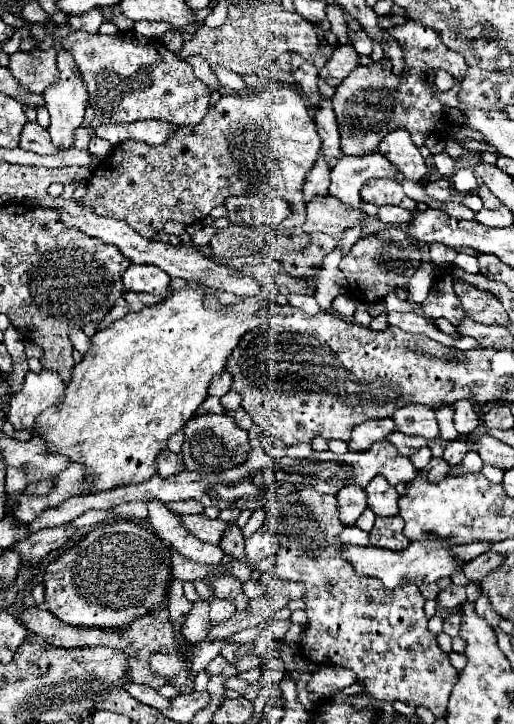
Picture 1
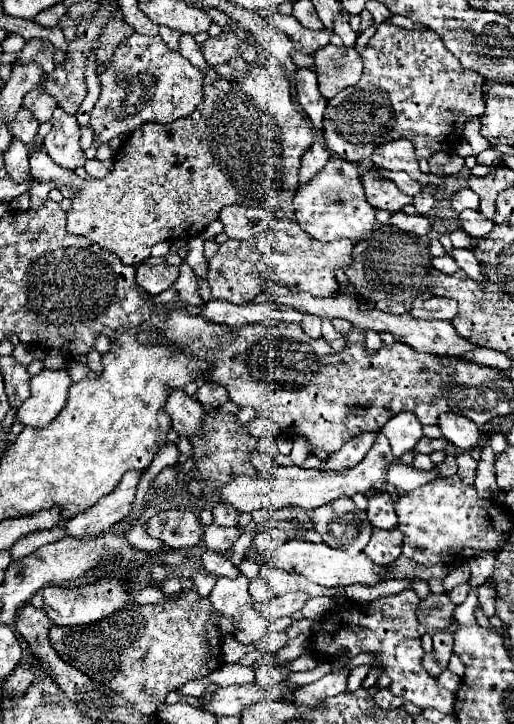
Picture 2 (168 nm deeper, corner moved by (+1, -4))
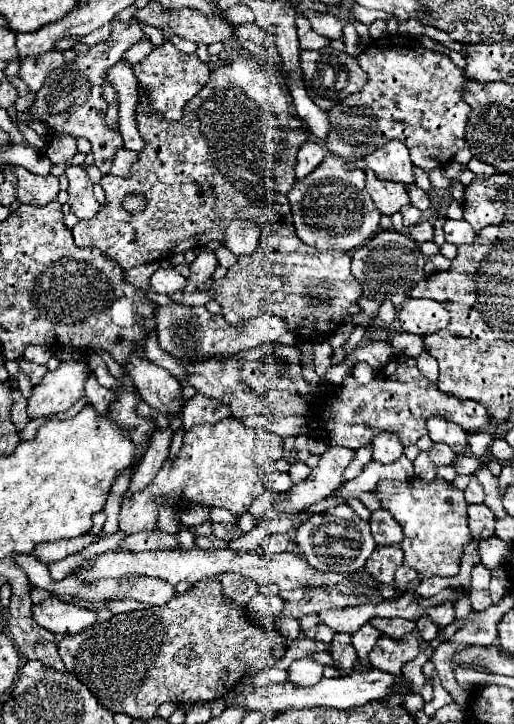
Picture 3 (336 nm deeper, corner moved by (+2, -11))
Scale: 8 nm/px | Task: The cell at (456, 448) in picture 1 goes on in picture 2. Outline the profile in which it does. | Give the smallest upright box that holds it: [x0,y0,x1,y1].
[457,452,477,484]

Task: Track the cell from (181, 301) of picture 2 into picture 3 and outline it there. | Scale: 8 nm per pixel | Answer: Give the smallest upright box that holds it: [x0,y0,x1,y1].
[182,247,218,293]

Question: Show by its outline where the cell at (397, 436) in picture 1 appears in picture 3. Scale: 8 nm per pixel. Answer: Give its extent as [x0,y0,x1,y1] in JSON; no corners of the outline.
[428,443,456,465]

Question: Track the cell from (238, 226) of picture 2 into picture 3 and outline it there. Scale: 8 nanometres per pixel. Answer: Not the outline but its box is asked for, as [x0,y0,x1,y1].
[224,219,260,255]

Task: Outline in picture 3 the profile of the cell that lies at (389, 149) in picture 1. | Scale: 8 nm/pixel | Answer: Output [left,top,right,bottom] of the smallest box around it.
[364,141,414,183]

